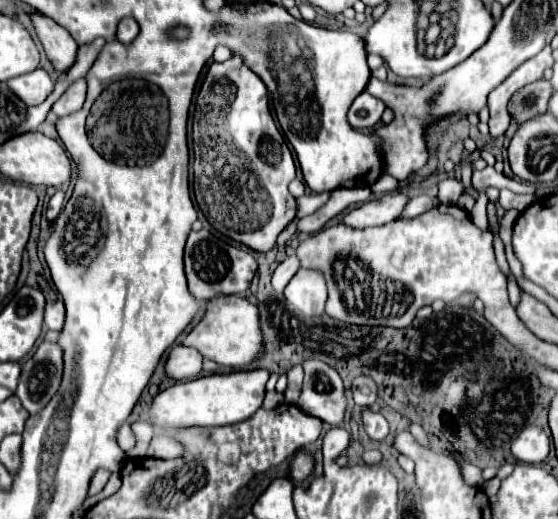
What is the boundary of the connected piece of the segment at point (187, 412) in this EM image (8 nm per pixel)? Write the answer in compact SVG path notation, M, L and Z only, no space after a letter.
M266 369L234 371L228 375L208 375L192 381L180 381L154 397L148 421L160 431L174 431L174 427L188 425L232 425L252 417L264 401L264 385L268 381Z

